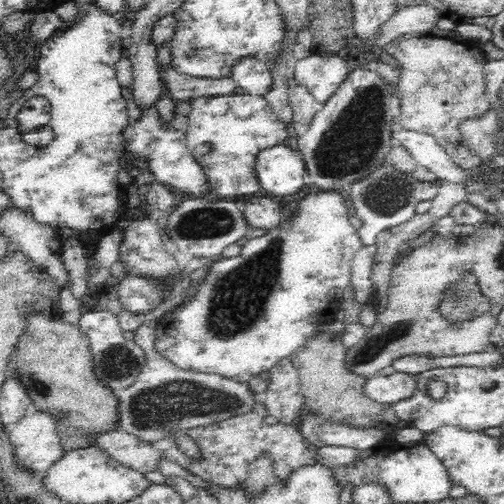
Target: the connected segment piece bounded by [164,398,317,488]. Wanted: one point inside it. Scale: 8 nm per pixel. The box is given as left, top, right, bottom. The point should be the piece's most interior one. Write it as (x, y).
(228, 447)

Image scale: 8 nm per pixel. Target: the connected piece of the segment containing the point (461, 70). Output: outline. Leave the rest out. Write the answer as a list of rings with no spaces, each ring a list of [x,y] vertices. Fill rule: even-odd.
[[[455,30],[445,33],[411,33],[396,37],[383,48],[402,66],[399,70],[398,90],[393,95],[400,100],[400,115],[396,122],[405,130],[429,134],[463,170],[476,170],[482,160],[469,153],[459,131],[462,120],[486,112],[486,60],[483,46],[465,39]]]

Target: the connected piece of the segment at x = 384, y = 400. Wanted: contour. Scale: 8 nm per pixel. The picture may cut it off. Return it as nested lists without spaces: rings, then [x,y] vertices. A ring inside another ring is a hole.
[[[394,372],[390,376],[372,375],[365,384],[367,396],[380,404],[394,405],[409,400],[417,391],[418,378],[408,372]]]

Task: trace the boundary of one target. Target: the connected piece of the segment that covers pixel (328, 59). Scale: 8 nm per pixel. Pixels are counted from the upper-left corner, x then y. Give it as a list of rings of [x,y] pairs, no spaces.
[[[314,54],[297,60],[292,67],[296,83],[300,81],[321,103],[346,80],[348,60],[336,54]]]

